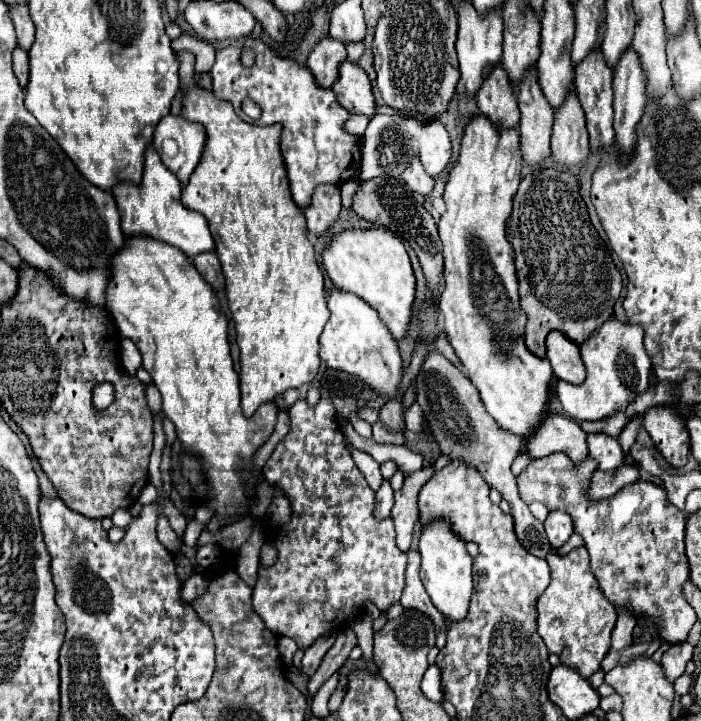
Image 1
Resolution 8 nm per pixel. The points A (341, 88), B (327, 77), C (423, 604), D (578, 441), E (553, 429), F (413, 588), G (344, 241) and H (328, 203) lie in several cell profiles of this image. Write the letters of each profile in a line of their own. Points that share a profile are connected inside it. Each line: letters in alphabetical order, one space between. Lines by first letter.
A
B
C F
D E
G
H

